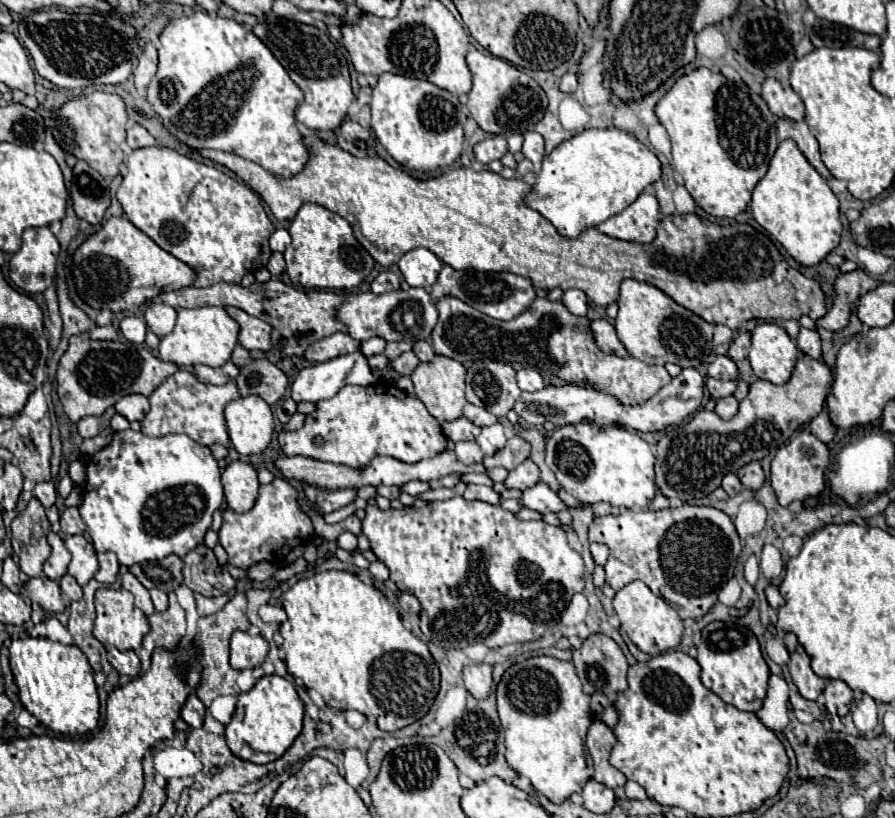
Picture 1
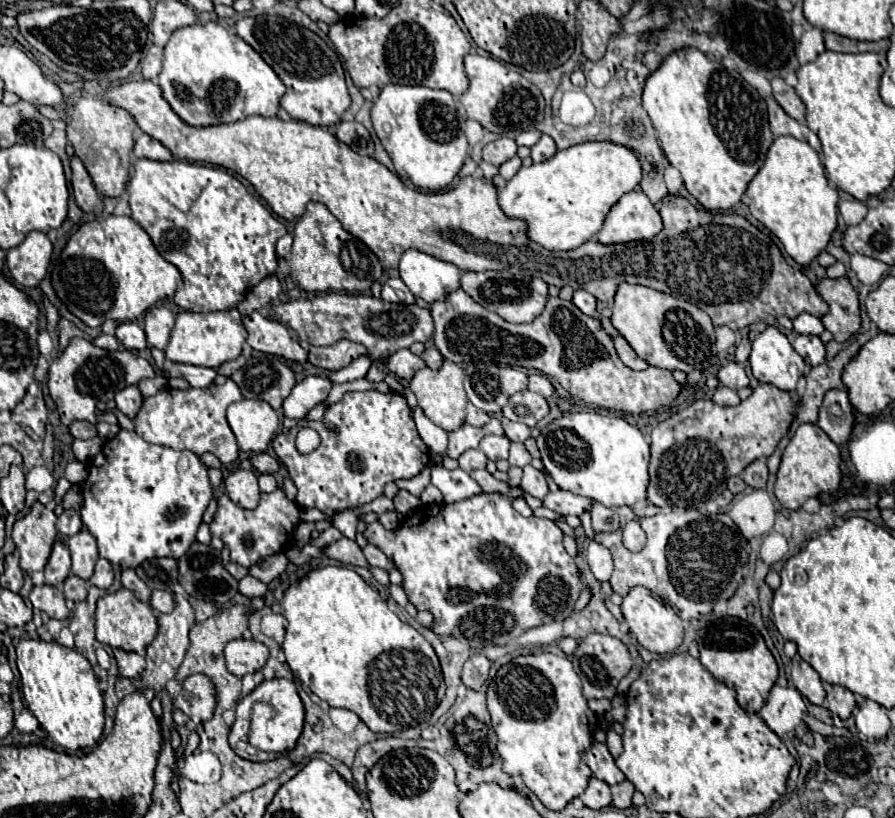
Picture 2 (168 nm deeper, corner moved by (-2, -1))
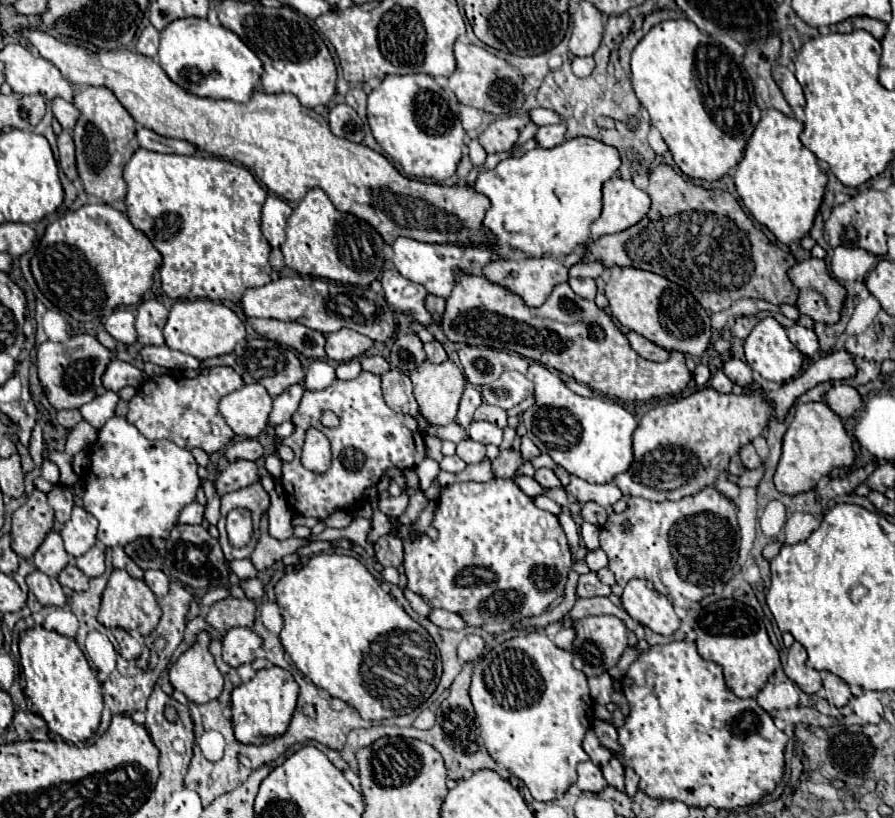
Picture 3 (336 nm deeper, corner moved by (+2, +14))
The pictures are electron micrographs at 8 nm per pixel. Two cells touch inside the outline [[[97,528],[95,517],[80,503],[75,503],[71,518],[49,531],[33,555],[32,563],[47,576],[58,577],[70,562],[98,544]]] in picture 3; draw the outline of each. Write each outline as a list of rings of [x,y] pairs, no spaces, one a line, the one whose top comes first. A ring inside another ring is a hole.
[[[75,503],[71,518],[59,526],[65,551],[71,561],[83,556],[98,544],[97,528],[98,522],[95,517],[86,512],[80,503]]]
[[[55,527],[49,531],[31,561],[36,569],[52,577],[58,577],[60,572],[72,562],[69,554],[65,551],[59,528]]]

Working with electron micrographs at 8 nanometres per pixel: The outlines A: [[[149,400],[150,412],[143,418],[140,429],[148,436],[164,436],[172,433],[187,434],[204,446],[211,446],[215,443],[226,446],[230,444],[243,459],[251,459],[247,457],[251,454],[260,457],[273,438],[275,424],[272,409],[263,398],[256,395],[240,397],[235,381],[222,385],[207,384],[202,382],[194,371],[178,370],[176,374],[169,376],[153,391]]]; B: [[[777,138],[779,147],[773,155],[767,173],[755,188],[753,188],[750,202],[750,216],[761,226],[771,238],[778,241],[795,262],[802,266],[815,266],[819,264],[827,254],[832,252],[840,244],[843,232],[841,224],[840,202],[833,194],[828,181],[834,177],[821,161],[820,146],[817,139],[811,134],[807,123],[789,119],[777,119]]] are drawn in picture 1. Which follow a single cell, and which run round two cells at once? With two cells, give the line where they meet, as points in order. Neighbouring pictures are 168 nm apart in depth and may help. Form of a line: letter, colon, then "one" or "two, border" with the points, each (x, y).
A: two, border (240, 397), (230, 401), (223, 409), (225, 427), (230, 443)
B: two, border (780, 141), (787, 138), (792, 139), (808, 163), (827, 181)

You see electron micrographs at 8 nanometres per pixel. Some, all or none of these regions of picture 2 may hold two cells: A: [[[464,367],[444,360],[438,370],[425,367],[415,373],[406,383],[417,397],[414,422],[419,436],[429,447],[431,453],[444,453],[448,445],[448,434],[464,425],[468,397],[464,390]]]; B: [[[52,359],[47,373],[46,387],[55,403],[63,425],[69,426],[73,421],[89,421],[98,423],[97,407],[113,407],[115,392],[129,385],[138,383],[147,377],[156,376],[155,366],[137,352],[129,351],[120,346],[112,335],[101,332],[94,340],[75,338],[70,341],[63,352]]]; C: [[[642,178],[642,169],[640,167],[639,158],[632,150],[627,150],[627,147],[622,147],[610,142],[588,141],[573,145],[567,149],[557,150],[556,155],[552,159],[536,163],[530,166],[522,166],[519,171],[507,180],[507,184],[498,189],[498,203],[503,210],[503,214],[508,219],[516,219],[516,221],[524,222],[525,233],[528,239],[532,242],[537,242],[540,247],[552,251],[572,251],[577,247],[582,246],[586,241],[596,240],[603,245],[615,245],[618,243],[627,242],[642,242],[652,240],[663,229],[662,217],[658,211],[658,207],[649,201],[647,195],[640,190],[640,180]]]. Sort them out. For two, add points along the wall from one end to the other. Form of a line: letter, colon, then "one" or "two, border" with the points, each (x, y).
A: two, border (417, 406), (430, 420), (448, 433)
B: two, border (91, 341), (107, 350), (116, 350), (120, 347)
C: two, border (639, 188), (633, 188), (626, 192), (610, 208), (594, 239)

